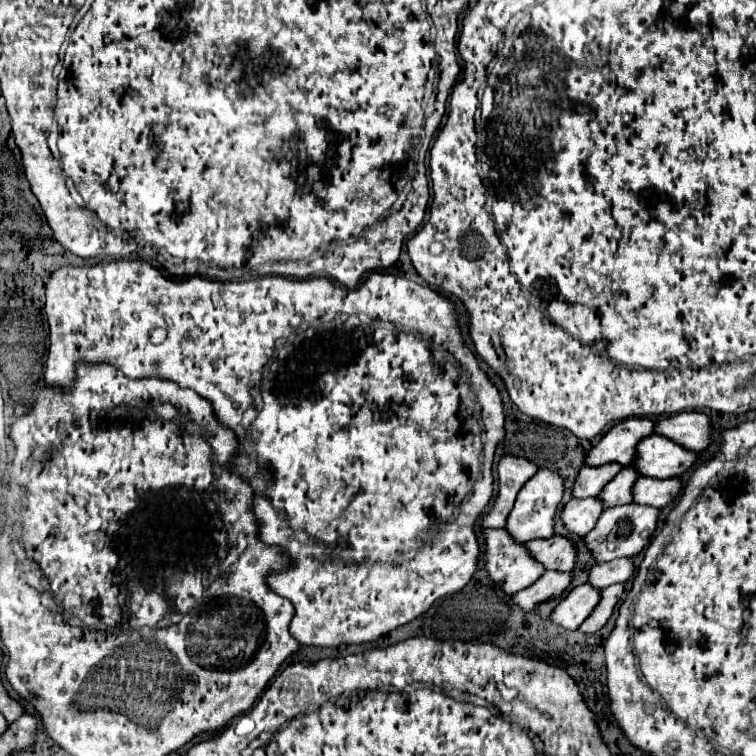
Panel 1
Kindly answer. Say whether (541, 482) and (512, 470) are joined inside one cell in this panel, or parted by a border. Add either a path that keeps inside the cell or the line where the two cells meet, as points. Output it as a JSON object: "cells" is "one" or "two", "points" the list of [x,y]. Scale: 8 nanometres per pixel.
{"cells":"two","points":[[504,528],[506,519],[514,508],[514,503],[520,489],[522,489],[524,483],[530,477],[536,474],[539,468]]}

